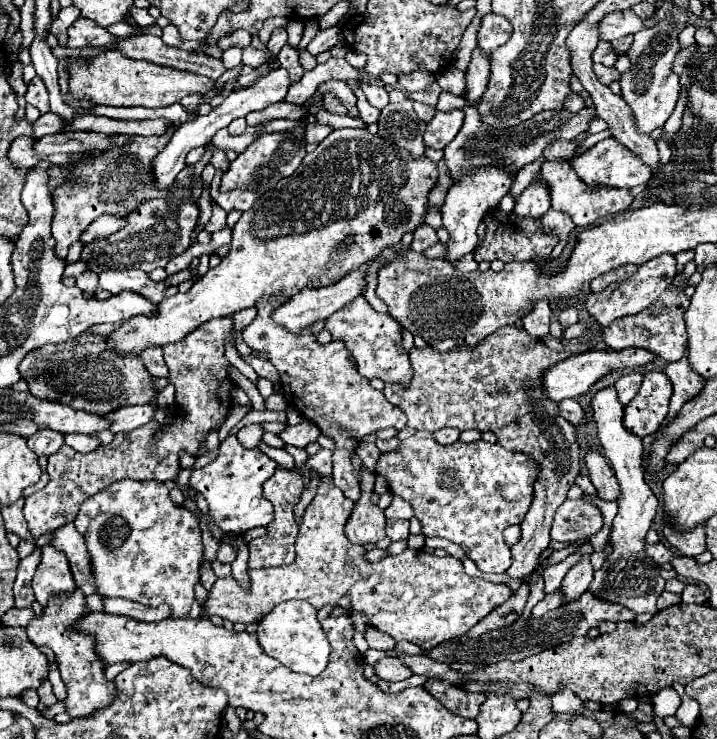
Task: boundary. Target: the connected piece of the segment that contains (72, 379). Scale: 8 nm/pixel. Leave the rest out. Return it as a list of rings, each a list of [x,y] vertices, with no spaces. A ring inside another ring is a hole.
[[[82,333],[76,341],[64,345],[46,345],[44,349],[28,353],[20,363],[20,377],[28,383],[34,397],[70,405],[72,409],[106,415],[124,405],[156,403],[154,377],[148,373],[140,357],[118,357],[108,349],[108,335]]]

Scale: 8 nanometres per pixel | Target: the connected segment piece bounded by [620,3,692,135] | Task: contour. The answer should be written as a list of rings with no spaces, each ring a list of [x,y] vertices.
[[[670,3],[670,13],[662,23],[648,31],[640,31],[634,35],[634,41],[628,49],[628,57],[632,61],[630,69],[622,75],[622,97],[632,107],[638,123],[638,131],[650,135],[656,127],[662,127],[668,117],[672,115],[678,95],[680,95],[680,77],[672,73],[672,61],[676,53],[680,51],[678,33],[692,25],[690,11],[678,7],[676,3]]]

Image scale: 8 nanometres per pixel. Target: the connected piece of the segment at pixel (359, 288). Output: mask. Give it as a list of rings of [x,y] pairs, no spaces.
[[[362,265],[360,269],[348,273],[348,275],[346,275],[344,279],[340,279],[336,285],[322,287],[322,289],[302,289],[302,291],[300,291],[298,295],[294,295],[288,303],[284,303],[282,307],[278,307],[278,309],[272,313],[272,319],[274,319],[278,325],[282,325],[282,327],[286,327],[288,331],[292,331],[292,333],[302,333],[308,325],[316,323],[318,319],[330,317],[334,311],[342,309],[346,303],[350,303],[352,299],[356,299],[356,297],[364,291],[364,287],[366,287],[366,275],[364,275],[364,271],[366,271],[366,265]]]

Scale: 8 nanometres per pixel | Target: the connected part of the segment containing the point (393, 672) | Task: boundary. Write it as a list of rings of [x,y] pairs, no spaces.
[[[384,657],[384,659],[380,659],[380,661],[374,665],[374,671],[376,671],[376,675],[378,675],[380,679],[384,679],[384,681],[388,681],[388,683],[392,683],[392,681],[404,681],[404,679],[408,679],[408,677],[412,675],[410,669],[406,669],[406,665],[400,665],[400,661],[394,659],[394,657]]]

